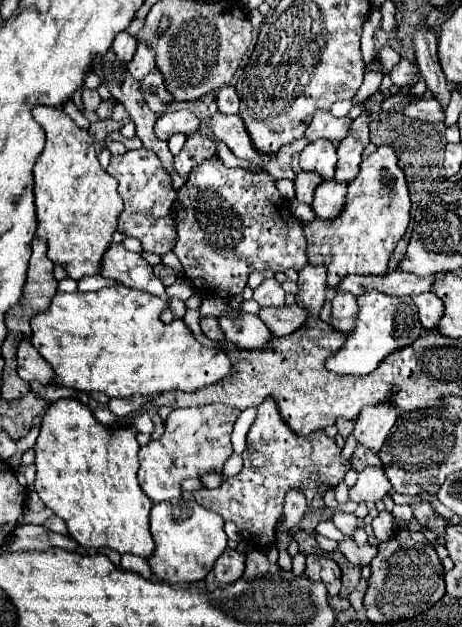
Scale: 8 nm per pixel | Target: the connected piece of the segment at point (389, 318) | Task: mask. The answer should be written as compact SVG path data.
M381 292L361 294L357 298L357 322L353 332L347 336L345 344L325 360L325 368L335 374L369 374L373 372L389 354L399 348L413 344L421 334L421 322L417 318L417 308L409 296L383 296Z

